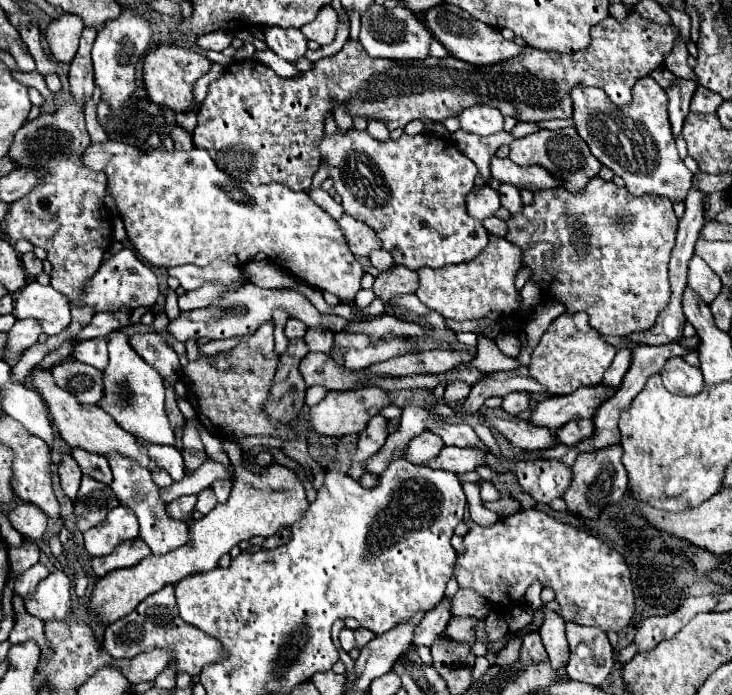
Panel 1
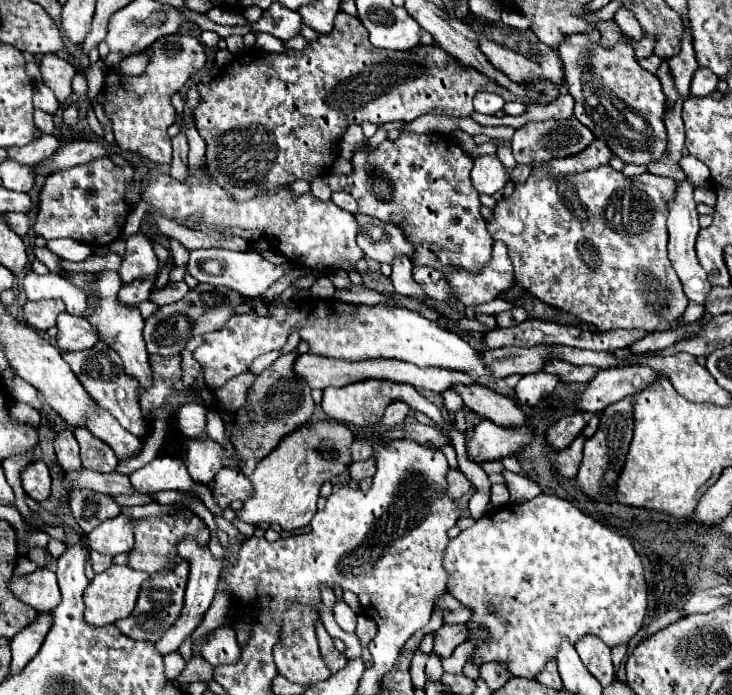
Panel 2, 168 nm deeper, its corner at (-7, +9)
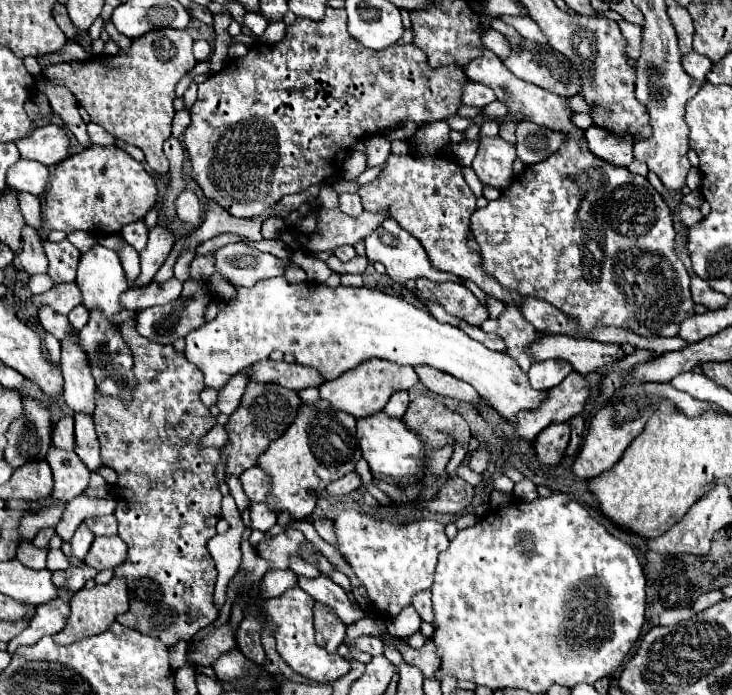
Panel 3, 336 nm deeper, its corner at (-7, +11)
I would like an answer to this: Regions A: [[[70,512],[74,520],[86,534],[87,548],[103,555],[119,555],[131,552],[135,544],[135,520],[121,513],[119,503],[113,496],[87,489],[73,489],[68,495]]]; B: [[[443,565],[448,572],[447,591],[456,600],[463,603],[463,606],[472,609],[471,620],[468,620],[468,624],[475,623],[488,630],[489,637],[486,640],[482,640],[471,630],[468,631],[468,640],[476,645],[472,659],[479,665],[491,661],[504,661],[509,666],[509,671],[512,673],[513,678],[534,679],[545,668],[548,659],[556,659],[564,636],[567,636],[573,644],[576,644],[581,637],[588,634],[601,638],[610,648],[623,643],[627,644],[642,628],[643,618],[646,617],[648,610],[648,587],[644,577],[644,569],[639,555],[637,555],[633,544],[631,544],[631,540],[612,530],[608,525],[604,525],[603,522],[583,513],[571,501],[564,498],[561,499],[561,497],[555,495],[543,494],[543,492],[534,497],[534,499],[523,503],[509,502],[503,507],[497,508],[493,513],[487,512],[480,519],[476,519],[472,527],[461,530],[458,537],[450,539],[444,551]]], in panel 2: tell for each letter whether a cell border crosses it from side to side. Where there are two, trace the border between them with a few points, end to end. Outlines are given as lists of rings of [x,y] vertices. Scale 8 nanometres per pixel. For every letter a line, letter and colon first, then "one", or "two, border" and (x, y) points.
A: two, border (120, 512), (114, 517), (103, 520), (86, 534)
B: one

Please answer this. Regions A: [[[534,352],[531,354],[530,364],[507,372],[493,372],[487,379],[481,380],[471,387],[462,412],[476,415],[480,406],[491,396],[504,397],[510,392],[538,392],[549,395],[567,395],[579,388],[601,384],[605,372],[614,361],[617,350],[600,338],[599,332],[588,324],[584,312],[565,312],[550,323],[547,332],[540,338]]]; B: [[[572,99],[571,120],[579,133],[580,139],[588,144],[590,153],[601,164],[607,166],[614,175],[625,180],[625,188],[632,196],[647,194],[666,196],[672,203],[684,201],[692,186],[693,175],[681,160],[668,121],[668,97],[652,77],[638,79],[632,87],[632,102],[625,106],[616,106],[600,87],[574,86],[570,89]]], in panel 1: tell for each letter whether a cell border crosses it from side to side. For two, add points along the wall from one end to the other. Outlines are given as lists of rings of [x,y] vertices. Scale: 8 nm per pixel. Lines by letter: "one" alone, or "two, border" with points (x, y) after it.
A: two, border (527, 367), (528, 372), (547, 392)
B: one

